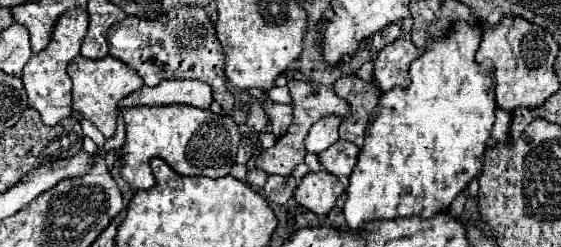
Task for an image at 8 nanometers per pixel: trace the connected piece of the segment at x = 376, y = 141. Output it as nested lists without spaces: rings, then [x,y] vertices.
[[[457,22],[449,34],[437,42],[429,42],[421,58],[411,62],[409,88],[393,88],[379,98],[373,114],[367,120],[365,144],[359,150],[355,170],[349,178],[347,202],[343,214],[349,230],[357,230],[363,222],[391,220],[399,216],[431,218],[445,210],[453,198],[475,178],[483,168],[485,142],[491,138],[495,122],[495,78],[491,70],[475,62],[475,52],[483,38],[483,26]]]

